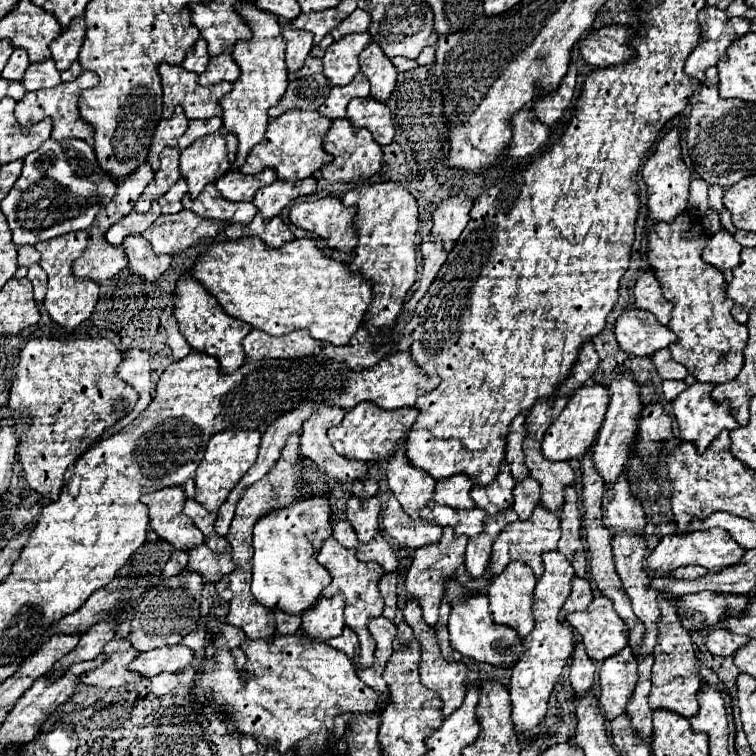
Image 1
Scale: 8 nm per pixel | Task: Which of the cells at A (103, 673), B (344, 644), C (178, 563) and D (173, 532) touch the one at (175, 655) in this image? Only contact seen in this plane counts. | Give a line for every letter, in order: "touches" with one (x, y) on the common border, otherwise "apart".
A: touches (134, 670)
B: apart
C: apart
D: apart

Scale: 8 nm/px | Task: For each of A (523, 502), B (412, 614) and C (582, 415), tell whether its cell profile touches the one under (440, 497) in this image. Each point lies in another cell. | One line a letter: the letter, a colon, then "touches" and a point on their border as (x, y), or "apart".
A: apart
B: apart
C: apart

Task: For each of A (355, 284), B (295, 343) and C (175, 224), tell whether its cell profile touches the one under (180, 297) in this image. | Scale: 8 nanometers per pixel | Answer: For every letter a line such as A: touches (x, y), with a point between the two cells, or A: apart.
A: touches (217, 301)
B: touches (242, 344)
C: apart

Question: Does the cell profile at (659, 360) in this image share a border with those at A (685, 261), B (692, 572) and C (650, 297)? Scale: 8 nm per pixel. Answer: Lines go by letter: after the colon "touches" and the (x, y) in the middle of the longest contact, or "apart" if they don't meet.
A: touches (677, 361)
B: apart
C: apart

